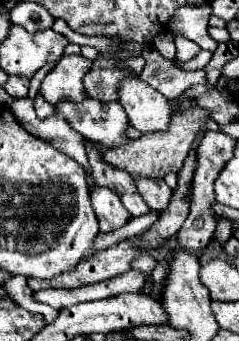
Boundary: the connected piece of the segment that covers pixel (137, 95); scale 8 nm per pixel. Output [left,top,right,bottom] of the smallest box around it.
[119,72,169,134]

